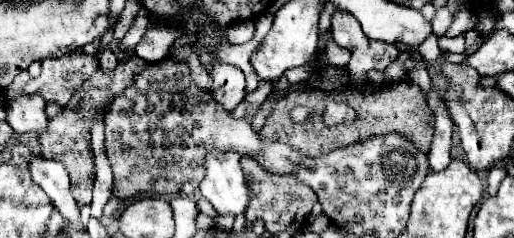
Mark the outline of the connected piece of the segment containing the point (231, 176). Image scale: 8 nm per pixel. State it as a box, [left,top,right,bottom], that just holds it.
[200,151,248,215]

